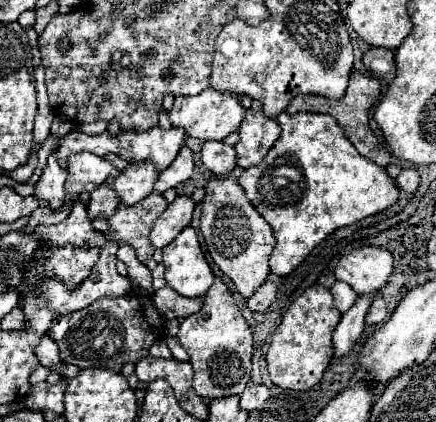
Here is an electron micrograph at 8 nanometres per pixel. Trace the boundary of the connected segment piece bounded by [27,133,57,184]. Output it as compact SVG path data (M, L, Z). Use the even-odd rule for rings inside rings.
M51 133L37 153L38 155L37 167L32 177L27 183L35 184L39 180L39 177L41 176L43 169L45 165L47 164L47 159L49 155L55 149L55 143L57 143L57 137Z

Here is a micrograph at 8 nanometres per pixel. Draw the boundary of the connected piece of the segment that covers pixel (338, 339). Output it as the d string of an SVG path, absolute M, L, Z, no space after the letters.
M375 293L361 295L357 303L347 313L343 313L337 329L333 331L333 361L341 361L345 355L349 355L355 343L361 339L361 333L365 329L365 313L373 297Z

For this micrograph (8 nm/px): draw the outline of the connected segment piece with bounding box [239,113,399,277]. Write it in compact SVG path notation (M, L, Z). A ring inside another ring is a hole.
M281 113L277 117L277 123L281 125L281 137L269 149L261 165L249 167L241 173L239 183L245 189L247 199L255 205L255 209L273 229L277 243L271 253L269 267L271 273L283 277L289 275L335 229L351 225L359 219L365 219L369 215L375 215L391 207L399 197L399 189L383 167L357 153L357 149L351 145L351 141L345 137L343 129L337 125L337 121L331 115Z

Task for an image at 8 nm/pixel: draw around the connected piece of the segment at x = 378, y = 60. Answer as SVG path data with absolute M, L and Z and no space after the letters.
M371 47L363 55L365 67L381 81L391 81L395 77L395 53L383 47Z

